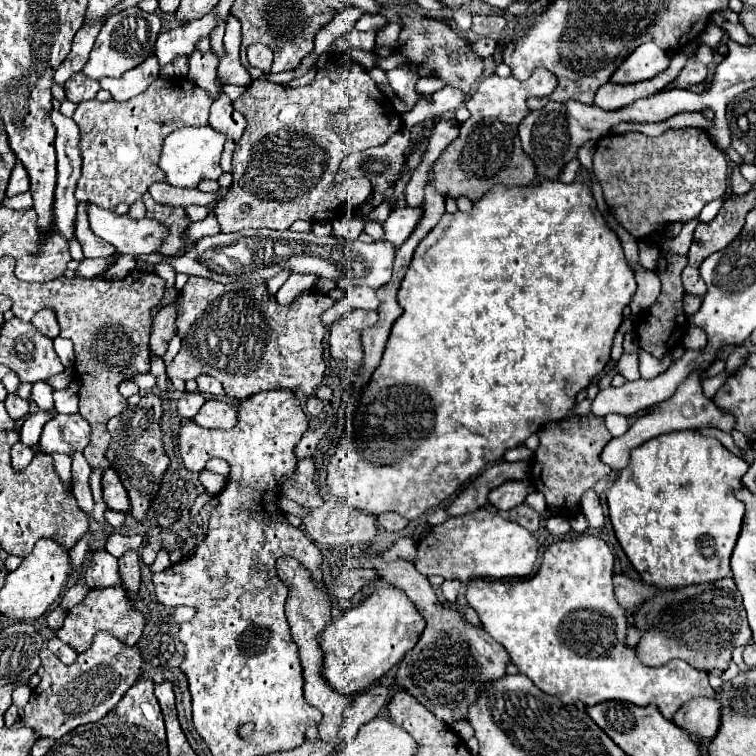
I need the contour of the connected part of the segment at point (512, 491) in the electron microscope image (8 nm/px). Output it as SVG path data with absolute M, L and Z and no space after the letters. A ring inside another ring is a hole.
M508 481L508 483L492 489L488 495L488 501L498 511L508 511L516 505L522 505L530 491L534 491L534 485L530 481Z

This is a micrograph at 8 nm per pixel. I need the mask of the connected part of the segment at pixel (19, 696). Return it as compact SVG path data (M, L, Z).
M18 685L18 687L14 689L12 699L14 699L14 705L16 705L16 707L24 707L24 705L28 703L28 697L30 697L28 685Z

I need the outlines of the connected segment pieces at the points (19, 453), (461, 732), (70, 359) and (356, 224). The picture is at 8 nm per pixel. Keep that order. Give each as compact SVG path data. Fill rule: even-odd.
M20 441L12 447L12 467L14 467L14 471L24 471L30 465L32 459L34 459L34 451L30 447L22 445Z
M467 720L454 721L452 729L458 733L458 735L464 740L467 741L474 736L474 729Z
M62 337L54 339L54 349L56 349L56 353L58 353L58 357L60 357L64 367L72 367L74 365L74 349L72 349L70 339L62 339Z
M342 217L338 221L334 221L334 229L332 235L340 235L344 239L358 239L358 235L362 233L364 221L362 219L354 219L354 217Z

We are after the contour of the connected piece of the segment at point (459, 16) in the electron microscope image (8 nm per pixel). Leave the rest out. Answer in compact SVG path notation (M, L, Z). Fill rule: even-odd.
M466 9L454 11L454 21L456 21L460 33L468 33L470 27L472 27L472 15L470 15Z

